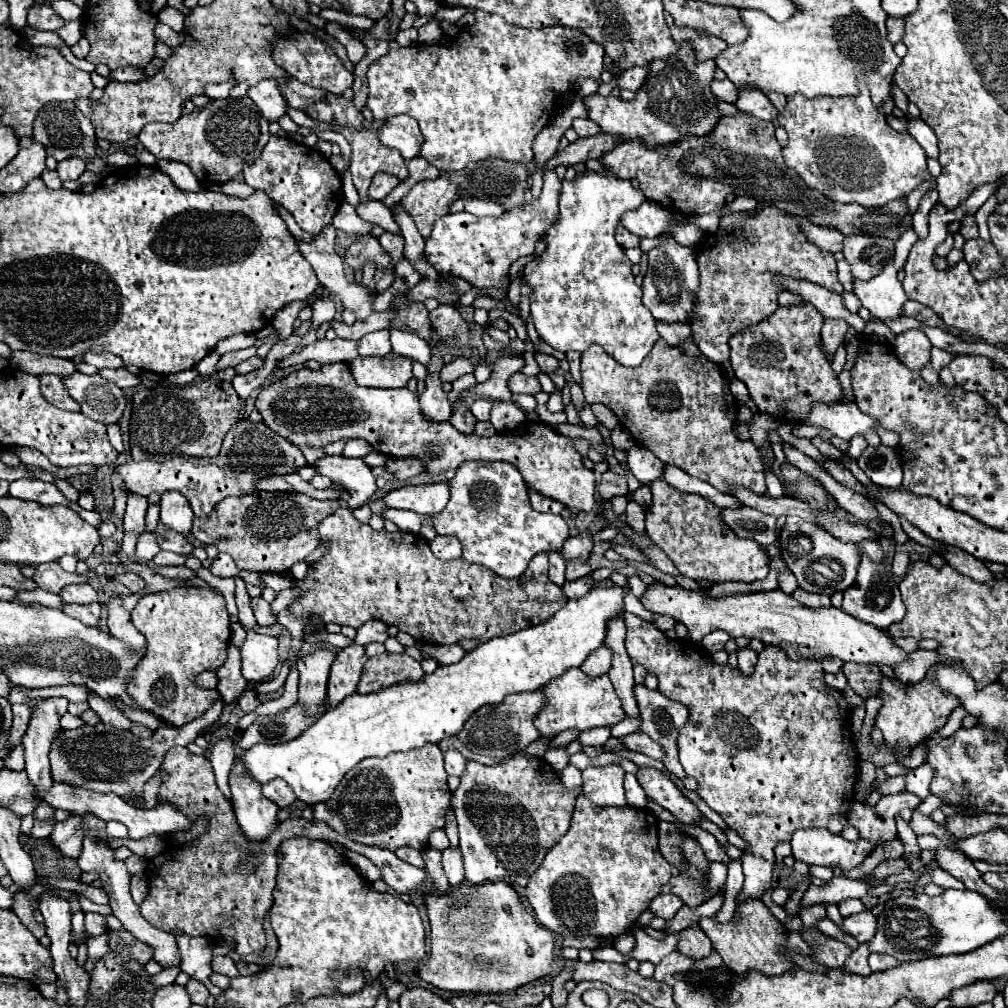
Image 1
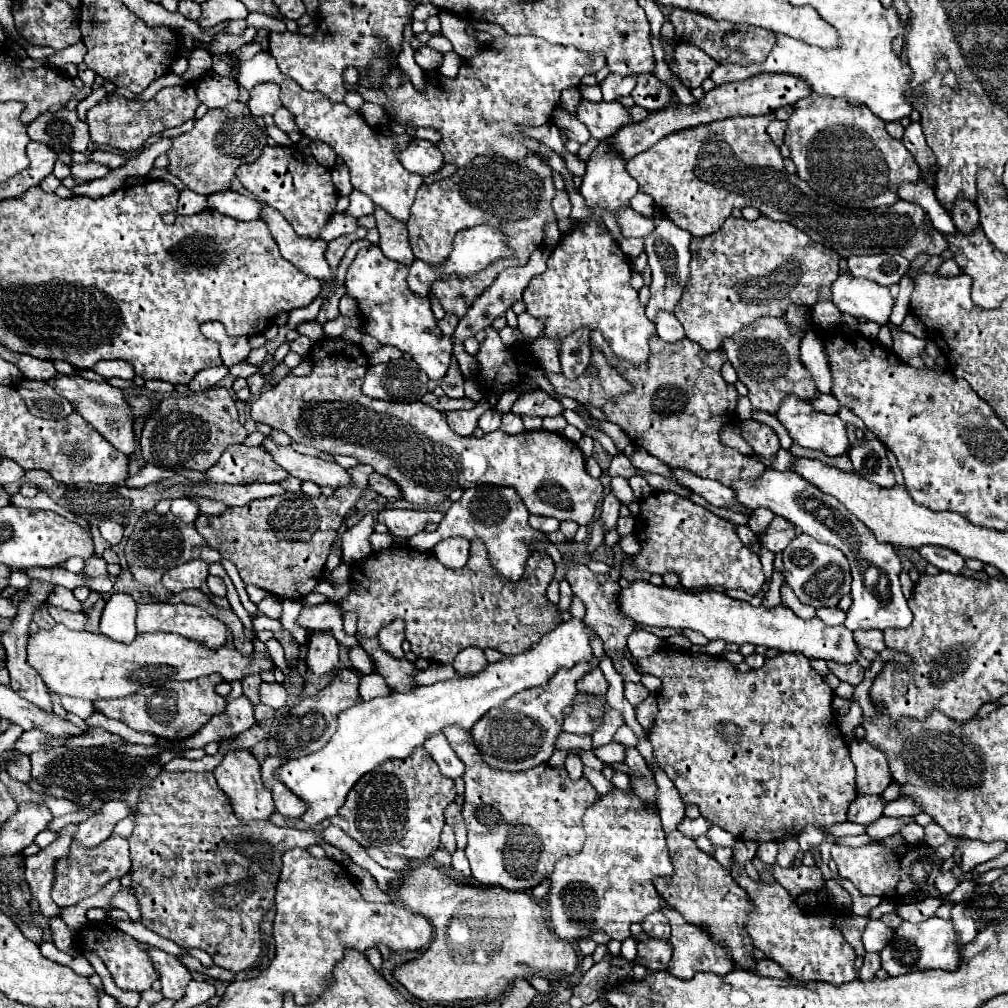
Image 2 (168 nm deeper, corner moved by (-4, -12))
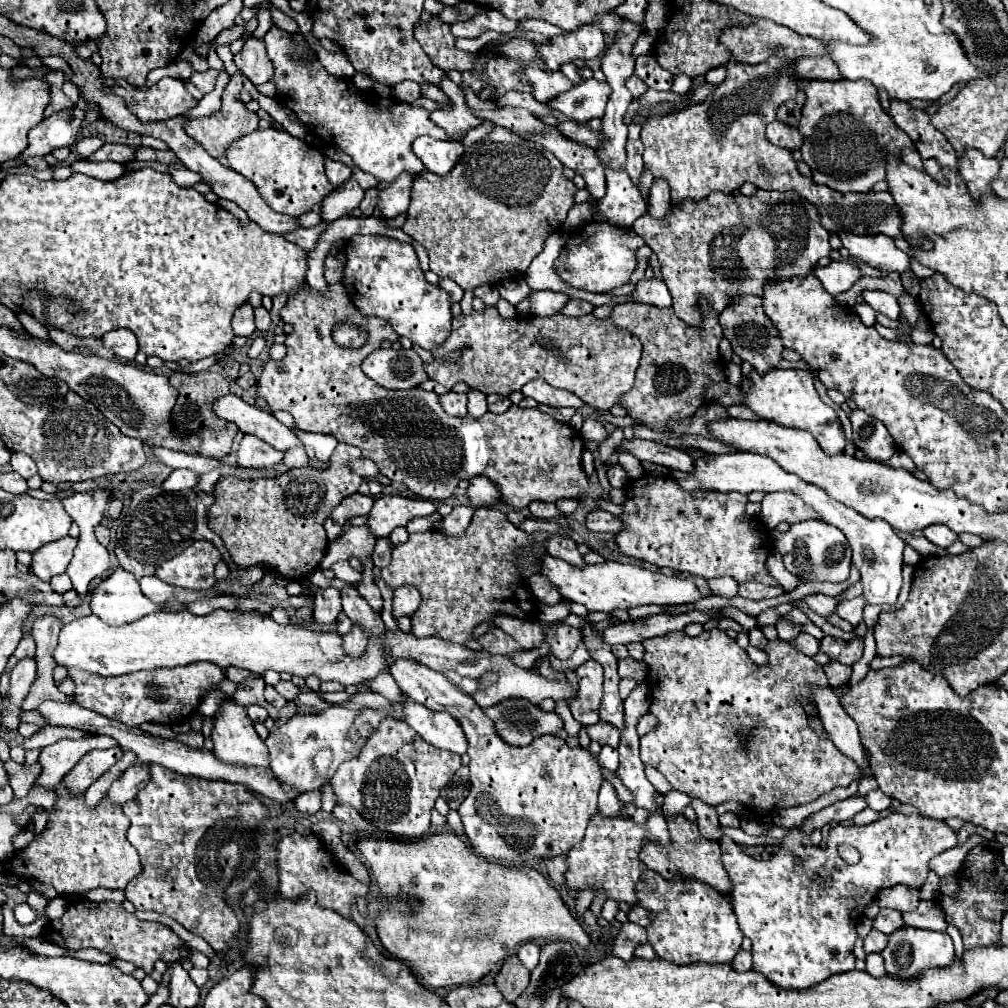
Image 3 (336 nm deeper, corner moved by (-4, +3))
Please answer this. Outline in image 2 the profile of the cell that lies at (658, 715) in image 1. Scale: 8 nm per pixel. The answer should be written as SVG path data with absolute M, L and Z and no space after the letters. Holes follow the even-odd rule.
M625 682L625 698L627 698L633 706L639 706L647 696L649 696L649 690L647 690L643 684Z

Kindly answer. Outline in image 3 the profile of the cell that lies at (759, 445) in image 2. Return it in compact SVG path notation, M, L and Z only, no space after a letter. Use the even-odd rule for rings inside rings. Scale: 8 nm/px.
M733 405L733 407L727 407L727 411L729 411L729 415L731 417L735 417L735 419L753 419L753 421L759 421L761 417L757 415L757 413L753 413L749 407L745 407L745 405Z

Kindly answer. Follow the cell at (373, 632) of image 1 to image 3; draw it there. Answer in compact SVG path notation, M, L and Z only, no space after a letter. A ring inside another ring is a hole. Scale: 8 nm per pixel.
M401 587L393 593L393 617L399 619L403 615L413 615L419 607L421 595L417 595L417 589Z

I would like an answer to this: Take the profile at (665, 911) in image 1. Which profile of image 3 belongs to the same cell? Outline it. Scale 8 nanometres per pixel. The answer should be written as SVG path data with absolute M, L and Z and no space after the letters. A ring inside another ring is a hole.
M633 905L631 911L627 913L627 917L629 917L631 923L637 923L637 925L641 925L641 927L647 927L647 925L653 923L651 913L649 913L645 907L641 907L641 905Z

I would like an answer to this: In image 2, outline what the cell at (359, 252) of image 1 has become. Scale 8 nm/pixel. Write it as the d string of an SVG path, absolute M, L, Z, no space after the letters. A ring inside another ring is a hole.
M373 246L357 252L353 264L347 270L345 286L347 294L357 300L357 308L363 314L365 334L375 336L381 344L395 346L401 352L411 354L419 368L425 370L431 380L439 380L449 368L453 340L439 330L429 300L417 296L407 286L405 276L409 276L409 268L405 264L389 260L379 246Z

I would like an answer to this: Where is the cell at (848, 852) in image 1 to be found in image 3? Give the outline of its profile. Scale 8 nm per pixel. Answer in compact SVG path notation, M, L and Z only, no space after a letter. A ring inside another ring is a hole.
M891 813L891 815L887 815L887 817L883 817L883 819L875 821L875 823L861 825L861 827L859 827L859 825L849 825L849 827L837 825L835 829L829 831L829 839L827 839L827 849L825 849L825 851L823 851L823 849L816 849L816 846L810 842L810 837L805 835L800 829L793 829L793 831L789 833L789 837L783 839L783 847L781 847L781 849L773 855L773 859L769 859L769 861L751 859L751 857L745 855L745 853L741 851L741 847L739 847L733 839L729 839L729 837L721 837L719 845L721 845L721 851L723 851L723 865L725 865L729 877L731 877L731 881L733 881L733 885L735 885L735 889L733 889L733 909L735 909L739 927L741 927L743 935L747 935L747 937L753 941L753 969L759 971L759 973L763 973L769 981L773 981L773 983L779 985L779 987L805 989L805 987L811 987L811 985L815 985L815 983L819 983L819 981L825 981L827 977L831 977L831 975L835 975L835 973L845 973L845 971L855 969L855 955L853 955L853 943L855 943L855 939L857 939L855 927L857 927L859 917L863 915L863 909L873 901L875 893L877 893L879 889L883 889L883 887L893 887L893 885L899 885L899 883L905 883L905 885L911 885L911 887L921 887L921 885L925 883L925 879L927 879L927 873L929 873L929 867L927 867L927 865L929 865L931 857L935 857L937 853L941 853L941 851L945 851L945 849L955 847L955 845L957 845L957 839L955 839L953 829L951 829L945 821L927 819L927 817L919 817L919 815ZM841 843L857 845L857 851L859 851L859 855L861 855L861 861L859 861L857 865L847 865L847 863L839 857L837 847L839 847ZM798 858L803 859L803 867L797 867L797 865L795 865L796 859ZM811 957L813 957L815 961L811 961Z

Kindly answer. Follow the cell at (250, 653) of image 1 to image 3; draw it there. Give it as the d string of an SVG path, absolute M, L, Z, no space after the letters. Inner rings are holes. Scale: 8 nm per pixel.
M279 681L275 685L275 691L281 693L287 701L293 701L297 695L299 695L299 687L295 687L291 681Z

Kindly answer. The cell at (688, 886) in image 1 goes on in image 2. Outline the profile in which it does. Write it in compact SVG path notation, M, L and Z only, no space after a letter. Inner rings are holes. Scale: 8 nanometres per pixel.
M675 830L675 832L667 834L667 846L669 846L669 854L671 854L675 872L669 878L657 878L653 882L657 892L661 894L661 898L669 906L679 910L685 916L685 920L705 926L711 932L713 940L719 940L721 944L729 946L737 968L743 968L743 970L753 968L753 964L755 964L753 944L745 930L745 920L747 920L747 914L751 908L747 892L741 886L737 886L737 882L733 880L733 876L727 868L723 868L709 854L701 852L697 848L695 840L683 836L681 832Z

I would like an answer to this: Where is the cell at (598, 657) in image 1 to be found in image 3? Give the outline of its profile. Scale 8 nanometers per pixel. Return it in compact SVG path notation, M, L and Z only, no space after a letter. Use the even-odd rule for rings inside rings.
M589 659L577 667L579 691L573 701L569 701L573 717L583 725L593 725L599 721L599 703L603 697L603 669L597 661Z

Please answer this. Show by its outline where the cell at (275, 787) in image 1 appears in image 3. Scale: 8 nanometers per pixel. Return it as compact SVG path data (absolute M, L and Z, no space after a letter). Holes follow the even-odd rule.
M329 707L327 711L317 715L295 715L285 725L273 729L265 739L265 745L269 747L271 771L275 773L279 785L285 791L299 791L299 793L321 789L325 785L325 777L317 777L317 771L313 769L313 763L311 763L313 753L321 747L333 749L333 761L337 761L337 765L357 757L357 753L361 751L361 745L353 749L353 745L349 745L349 739L345 737L349 725L353 725L355 715L357 711L349 711L343 707Z

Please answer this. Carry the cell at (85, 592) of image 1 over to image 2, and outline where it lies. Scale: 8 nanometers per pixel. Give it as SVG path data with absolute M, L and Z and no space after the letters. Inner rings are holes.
M55 586L55 590L49 594L47 602L53 606L59 606L59 608L65 608L65 610L75 610L75 612L79 612L83 608L83 604L73 596L73 592L63 586Z

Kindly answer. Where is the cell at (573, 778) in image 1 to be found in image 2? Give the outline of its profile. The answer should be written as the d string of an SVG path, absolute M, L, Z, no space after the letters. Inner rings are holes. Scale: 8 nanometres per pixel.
M569 754L569 756L567 756L565 768L567 768L567 772L569 772L569 776L571 776L573 780L577 780L577 778L583 776L583 762L581 762L581 758L575 756L575 754Z

